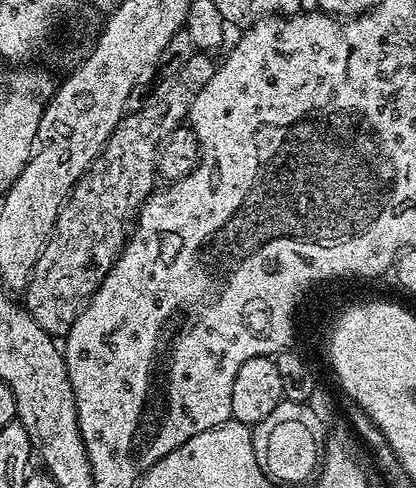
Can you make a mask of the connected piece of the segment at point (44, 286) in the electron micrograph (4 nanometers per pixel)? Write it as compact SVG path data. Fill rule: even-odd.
M195 51L181 70L161 76L162 80L154 86L153 93L146 98L142 108L134 107L126 111L105 144L105 149L93 159L93 164L81 175L73 192L59 210L53 232L45 243L43 254L39 254L39 262L35 262L35 270L23 293L24 308L31 314L31 318L35 318L35 322L39 322L39 326L43 326L43 330L47 330L49 336L64 338L67 335L81 309L88 304L89 297L95 294L95 290L99 290L103 278L107 278L111 266L117 261L117 255L125 249L125 241L137 223L141 207L158 183L157 154L161 151L162 142L188 121L189 111L199 90L203 90L211 74L217 72L218 61L209 56L212 55L208 51Z

